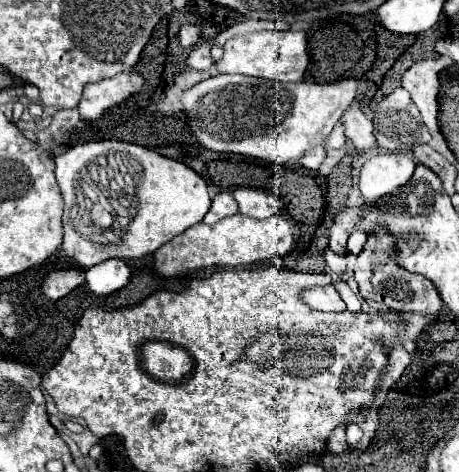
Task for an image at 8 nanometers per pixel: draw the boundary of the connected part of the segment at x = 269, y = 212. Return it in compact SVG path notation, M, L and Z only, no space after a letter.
M237 188L233 192L237 204L239 204L239 212L243 216L251 216L251 218L269 218L275 216L281 208L281 202L275 194L271 192L263 192L263 190L255 190L255 188Z

